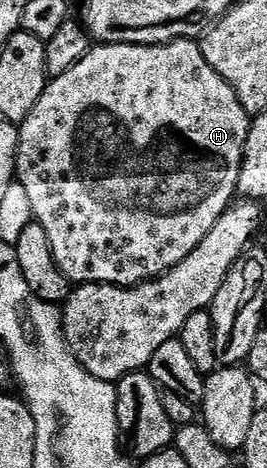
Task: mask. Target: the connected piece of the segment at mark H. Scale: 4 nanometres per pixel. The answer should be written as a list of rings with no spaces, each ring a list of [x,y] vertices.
[[[181,38],[175,42],[165,42],[155,46],[144,44],[94,44],[64,76],[50,78],[44,88],[44,96],[36,100],[36,108],[28,112],[28,116],[18,126],[18,157],[16,159],[16,181],[28,192],[28,201],[32,204],[34,221],[44,228],[44,236],[48,236],[48,244],[52,248],[52,256],[74,284],[112,284],[113,286],[137,286],[150,278],[159,278],[168,272],[224,216],[238,194],[238,181],[244,148],[250,131],[251,115],[240,104],[236,92],[221,78],[204,60],[204,52],[197,41]]]

